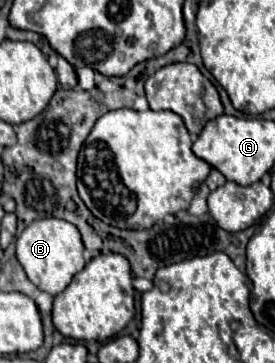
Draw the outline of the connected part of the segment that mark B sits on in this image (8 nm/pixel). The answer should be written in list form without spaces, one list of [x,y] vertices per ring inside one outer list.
[[[60,218],[34,220],[16,240],[16,258],[24,266],[24,272],[40,290],[52,296],[62,292],[70,284],[74,274],[78,274],[84,268],[82,252],[84,246],[78,228]]]

